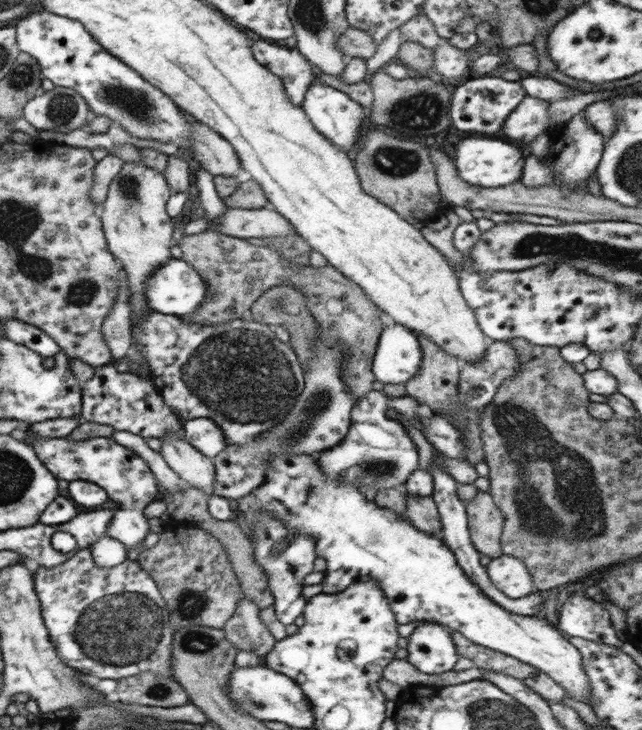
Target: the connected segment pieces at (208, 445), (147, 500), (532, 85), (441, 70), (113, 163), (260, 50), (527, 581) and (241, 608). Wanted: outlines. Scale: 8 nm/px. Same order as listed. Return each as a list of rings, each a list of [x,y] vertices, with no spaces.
[[[188,419],[183,422],[183,430],[186,440],[210,460],[227,446],[222,428],[212,419]]]
[[[32,435],[30,439],[26,437],[28,444],[31,445],[38,454],[43,464],[47,466],[51,474],[60,480],[67,480],[69,483],[73,480],[87,480],[97,486],[100,486],[112,500],[114,506],[114,515],[107,527],[107,536],[118,540],[124,544],[126,550],[133,550],[138,547],[149,532],[149,520],[144,515],[145,509],[155,500],[158,494],[157,480],[146,462],[139,458],[138,454],[124,445],[118,444],[112,437],[94,437],[85,440],[72,440],[70,437],[42,437],[42,435]]]
[[[543,74],[522,76],[519,82],[528,96],[550,102],[571,97],[578,92],[578,90],[570,88],[570,86],[566,86],[555,79],[548,78]]]
[[[442,40],[433,50],[435,73],[442,81],[455,85],[470,75],[466,50],[451,46]]]
[[[109,154],[104,158],[97,160],[92,176],[92,190],[90,190],[90,199],[96,203],[99,211],[102,209],[110,183],[116,178],[116,175],[122,170],[125,160]]]
[[[250,39],[249,48],[256,61],[280,78],[292,104],[302,107],[306,91],[315,78],[316,69],[296,49],[288,49],[268,40]]]
[[[511,554],[492,559],[485,566],[492,584],[508,598],[523,598],[536,590],[527,565]]]
[[[244,593],[239,594],[239,603],[232,618],[223,626],[227,639],[238,647],[238,651],[252,651],[259,658],[272,650],[277,640],[260,619],[259,608]]]

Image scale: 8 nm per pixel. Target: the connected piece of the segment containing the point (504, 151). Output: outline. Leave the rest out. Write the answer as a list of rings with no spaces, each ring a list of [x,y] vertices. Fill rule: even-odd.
[[[480,136],[480,138],[462,138],[456,144],[454,152],[456,170],[458,176],[474,186],[484,188],[503,187],[520,180],[525,165],[525,157],[519,148],[492,136]]]

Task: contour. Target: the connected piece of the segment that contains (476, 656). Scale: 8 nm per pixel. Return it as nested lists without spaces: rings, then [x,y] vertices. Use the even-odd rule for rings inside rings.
[[[451,630],[451,634],[452,640],[456,644],[458,655],[472,660],[474,666],[480,669],[504,673],[521,681],[528,677],[535,677],[539,672],[537,668],[517,658],[473,643],[458,631]]]

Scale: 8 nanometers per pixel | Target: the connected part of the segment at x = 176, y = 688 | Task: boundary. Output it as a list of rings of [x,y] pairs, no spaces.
[[[144,671],[120,678],[118,688],[111,695],[129,705],[179,707],[189,703],[188,693],[173,675]]]

